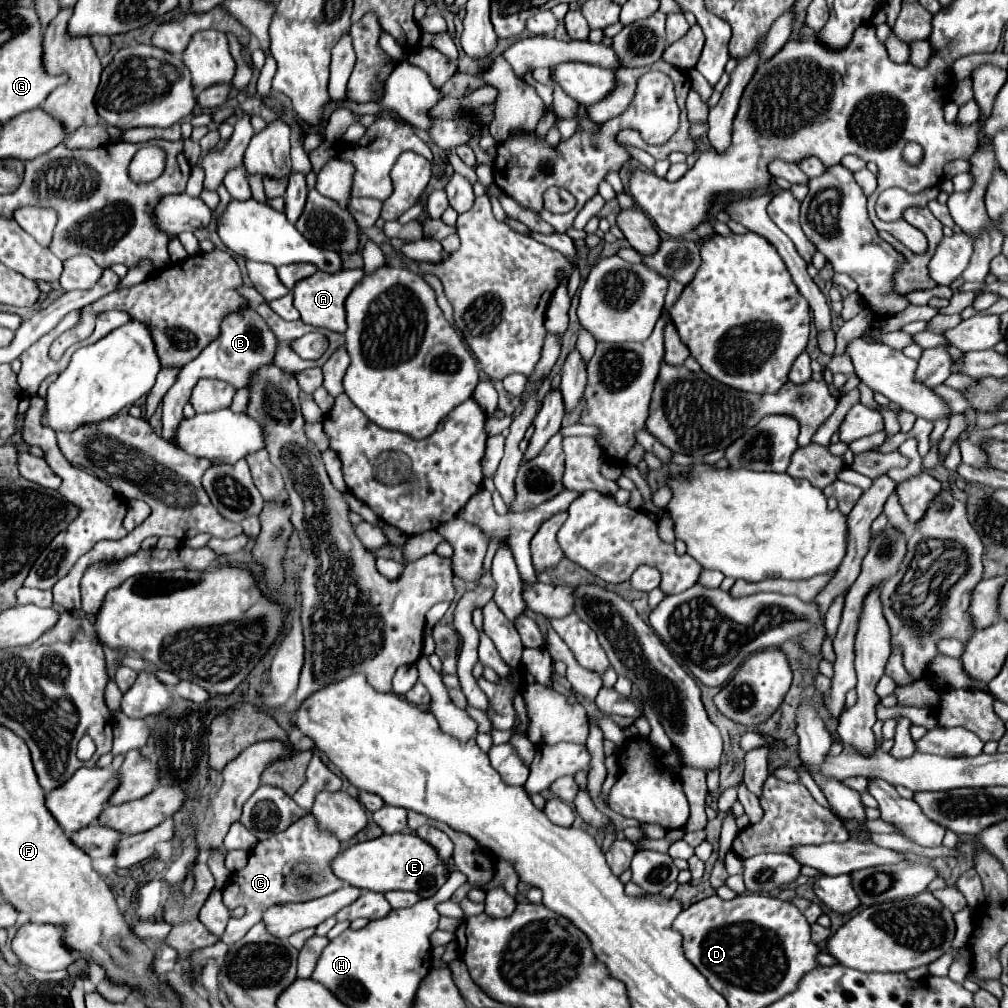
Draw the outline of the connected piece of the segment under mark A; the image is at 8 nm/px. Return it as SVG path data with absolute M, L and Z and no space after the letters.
M343 269L339 273L323 273L317 271L311 277L299 281L299 285L295 285L293 293L295 293L295 307L301 313L301 319L313 327L323 327L329 331L337 331L337 333L345 333L347 323L345 323L345 299L347 295L353 291L353 287L357 283L361 283L363 279L363 269Z

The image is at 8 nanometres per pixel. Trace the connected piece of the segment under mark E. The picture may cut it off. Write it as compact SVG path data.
M391 833L365 843L357 843L347 851L339 853L339 857L335 857L333 869L339 879L343 879L347 885L353 885L353 887L381 885L379 889L373 887L373 891L387 893L393 889L403 889L403 891L409 889L409 891L419 891L423 897L435 895L437 889L449 877L449 869L445 861L439 859L435 847L411 833Z

